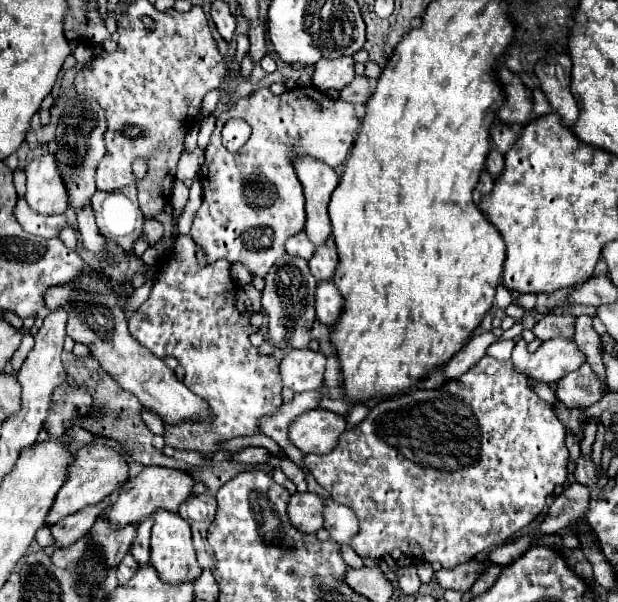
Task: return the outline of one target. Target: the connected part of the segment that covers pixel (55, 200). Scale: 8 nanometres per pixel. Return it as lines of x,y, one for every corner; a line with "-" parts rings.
40,155
26,167
26,201
38,213
64,213
68,209
68,193
64,179
56,167
54,155

